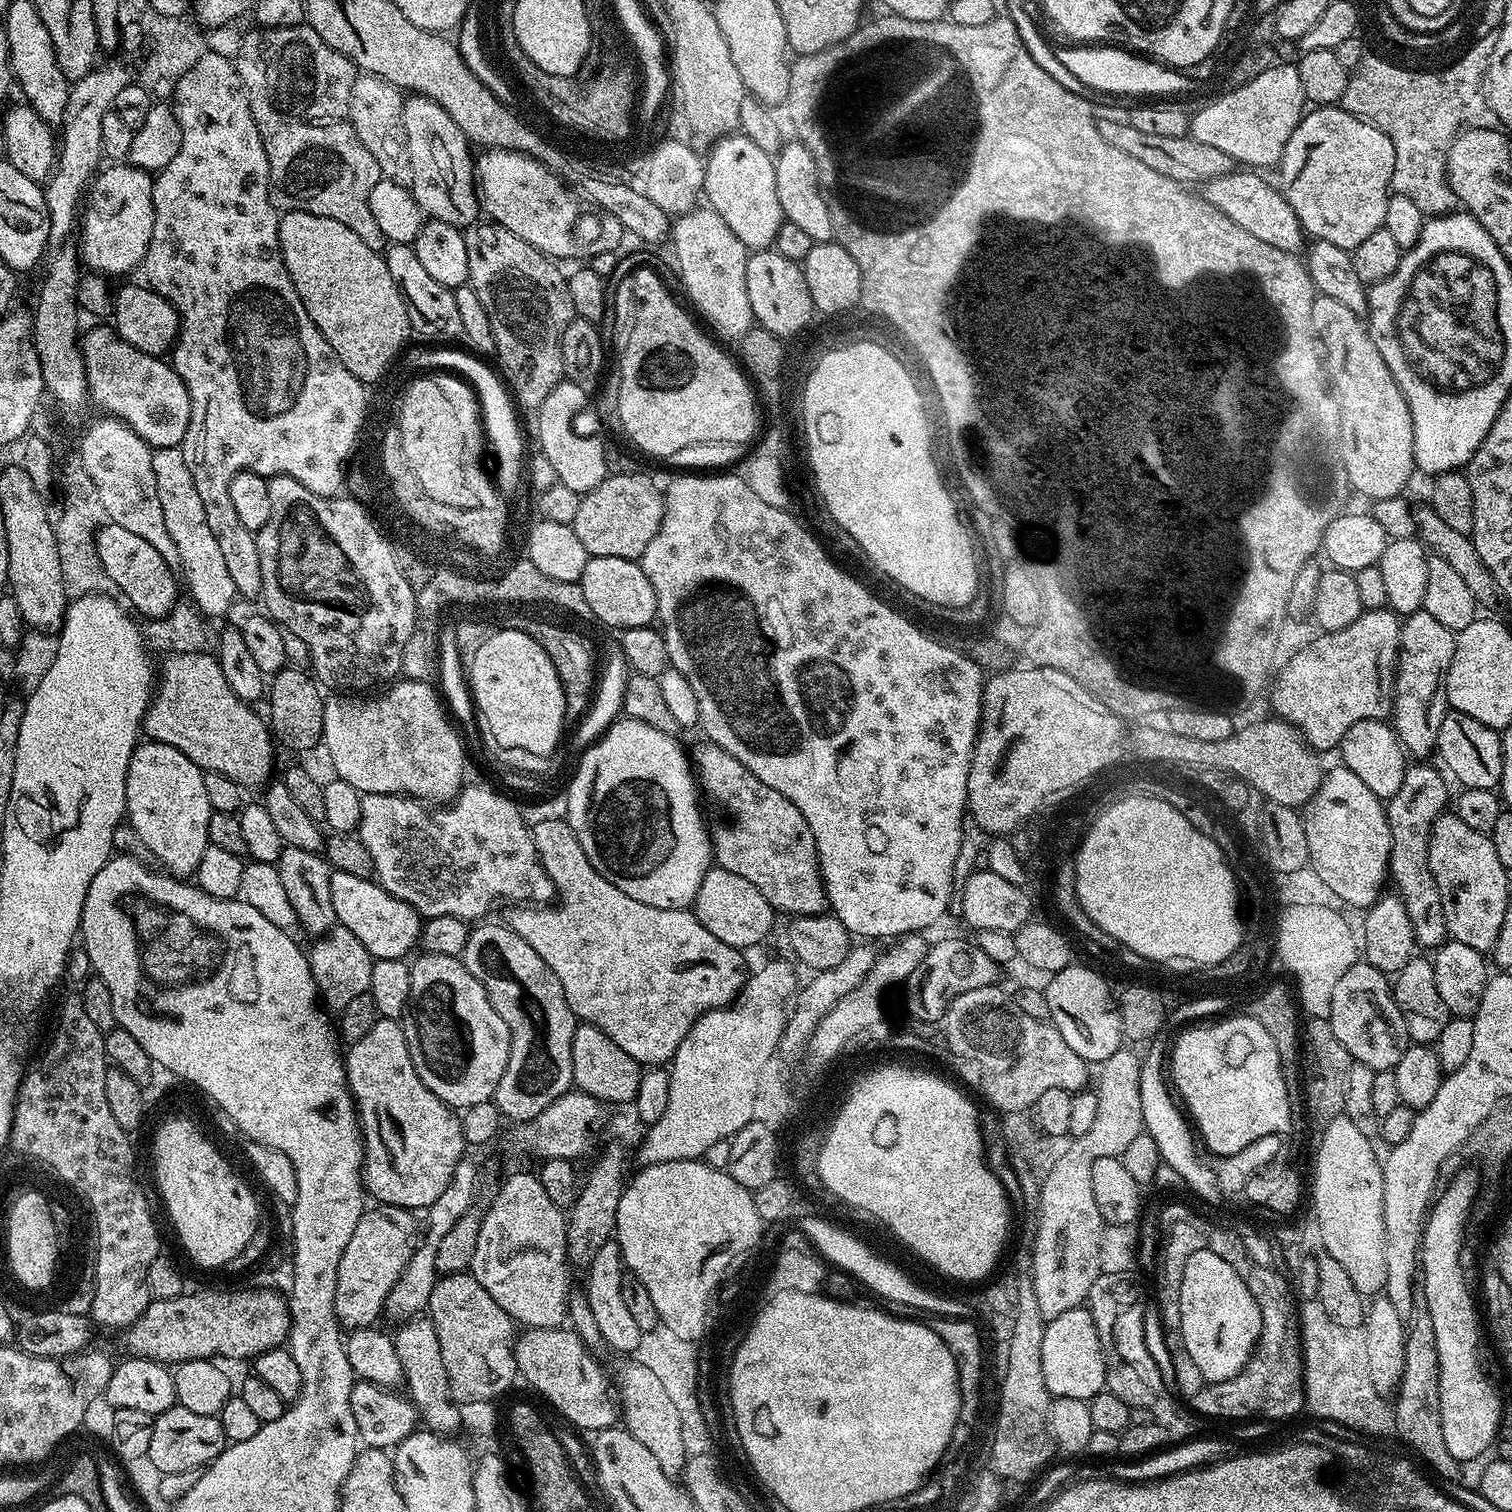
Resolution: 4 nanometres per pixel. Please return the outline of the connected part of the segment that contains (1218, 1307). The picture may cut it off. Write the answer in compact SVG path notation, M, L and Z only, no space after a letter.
M1207 1246L1197 1247L1188 1256L1183 1257L1180 1268L1180 1318L1181 1336L1185 1350L1189 1352L1194 1365L1198 1366L1203 1379L1209 1384L1226 1382L1237 1376L1253 1359L1256 1345L1260 1343L1262 1319L1258 1304L1254 1302L1249 1281L1238 1274L1234 1266L1211 1252Z

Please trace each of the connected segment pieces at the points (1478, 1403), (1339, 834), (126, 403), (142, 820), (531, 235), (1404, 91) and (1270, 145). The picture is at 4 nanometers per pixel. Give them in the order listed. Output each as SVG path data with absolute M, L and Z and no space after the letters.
M1450 1182L1447 1187L1443 1189L1435 1197L1434 1203L1429 1207L1428 1218L1424 1222L1424 1236L1420 1239L1420 1251L1418 1253L1418 1268L1422 1273L1422 1302L1428 1307L1428 1313L1430 1314L1430 1322L1434 1326L1434 1338L1436 1339L1436 1346L1438 1348L1438 1396L1441 1398L1441 1416L1442 1416L1442 1435L1445 1440L1448 1440L1448 1446L1452 1449L1452 1452L1456 1453L1456 1456L1475 1456L1476 1452L1480 1452L1480 1449L1484 1448L1486 1443L1497 1443L1497 1432L1500 1428L1501 1409L1502 1409L1502 1396L1494 1385L1488 1381L1486 1373L1480 1369L1480 1334L1482 1335L1482 1320L1481 1317L1476 1317L1476 1300L1472 1297L1473 1289L1466 1284L1466 1278L1464 1277L1464 1271L1459 1266L1459 1254L1466 1245L1466 1242L1458 1242L1458 1210L1462 1208L1456 1208L1454 1204L1462 1204L1462 1202L1452 1202L1452 1192L1450 1190L1458 1190L1460 1186Z
M1337 766L1323 773L1320 785L1302 812L1308 847L1308 863L1325 883L1329 893L1352 908L1367 910L1380 899L1385 891L1384 880L1389 879L1388 859L1390 858L1390 822L1385 801L1379 800L1354 774L1354 770Z
M111 327L83 333L82 347L91 403L134 430L153 450L179 448L190 424L190 394L167 359L151 356L121 340Z
M140 742L137 743L136 751L132 753L130 758L130 766L128 767L128 777L126 778L126 820L134 826L134 830L138 830L138 838L142 838L145 849L160 864L165 864L167 871L177 878L188 878L195 873L201 854L207 850L208 843L208 818L210 809L208 807L208 799L206 798L206 786L202 783L201 769L195 767L191 760L187 759L182 752L176 752L174 746L162 744L159 742Z
M490 148L479 154L481 156L477 155L474 160L474 175L480 207L489 221L510 230L510 234L518 234L522 242L530 242L530 246L557 262L584 262L592 257L592 248L596 248L596 240L600 240L600 230L606 225L605 221L596 224L600 216L592 220L596 212L584 209L581 197L559 176L524 152Z
M1493 38L1483 40L1483 43L1475 47L1474 50L1467 50L1463 53L1464 57L1459 57L1456 60L1456 66L1452 68L1452 71L1444 72L1444 75L1435 76L1421 76L1421 75L1409 75L1408 72L1397 71L1396 68L1391 68L1390 62L1384 60L1380 54L1365 54L1362 58L1362 62L1357 66L1356 71L1351 73L1348 77L1348 85L1346 90L1342 94L1342 98L1339 102L1339 107L1344 108L1350 114L1354 114L1358 119L1364 120L1368 124L1372 124L1378 130L1382 130L1390 138L1390 142L1394 142L1394 174L1392 175L1392 187L1391 191L1398 196L1405 196L1410 198L1410 202L1414 202L1414 206L1418 206L1418 210L1422 210L1425 217L1431 218L1434 216L1447 216L1449 212L1453 211L1457 207L1458 201L1454 190L1448 185L1448 171L1446 170L1446 162L1448 161L1448 151L1450 146L1456 141L1457 136L1461 132L1469 128L1496 128L1498 121L1494 110L1488 104L1488 98L1486 95L1486 77L1488 75L1488 63L1490 58L1494 54L1492 47L1496 43Z
M1283 64L1276 71L1265 71L1258 74L1259 80L1255 84L1246 82L1244 85L1233 87L1234 94L1229 96L1226 91L1218 95L1217 100L1209 102L1205 108L1193 111L1190 116L1190 136L1200 143L1214 146L1228 154L1237 165L1247 166L1252 170L1265 170L1279 165L1280 155L1290 138L1290 134L1298 126L1300 117L1306 111L1306 101L1302 82L1298 79L1298 70L1295 64Z

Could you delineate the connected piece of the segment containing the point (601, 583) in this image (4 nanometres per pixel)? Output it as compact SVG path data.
M589 556L586 570L582 570L579 581L588 611L604 624L615 630L649 626L657 619L656 591L650 586L650 578L640 569L639 563L613 556Z

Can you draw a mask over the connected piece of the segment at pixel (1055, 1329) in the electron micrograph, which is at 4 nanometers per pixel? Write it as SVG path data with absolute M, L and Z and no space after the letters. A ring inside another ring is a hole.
M1087 1307L1071 1308L1066 1314L1058 1314L1058 1318L1047 1321L1042 1334L1042 1378L1046 1378L1046 1386L1053 1397L1078 1398L1091 1400L1094 1394L1105 1391L1104 1351L1098 1338L1098 1330L1094 1326L1094 1318Z

